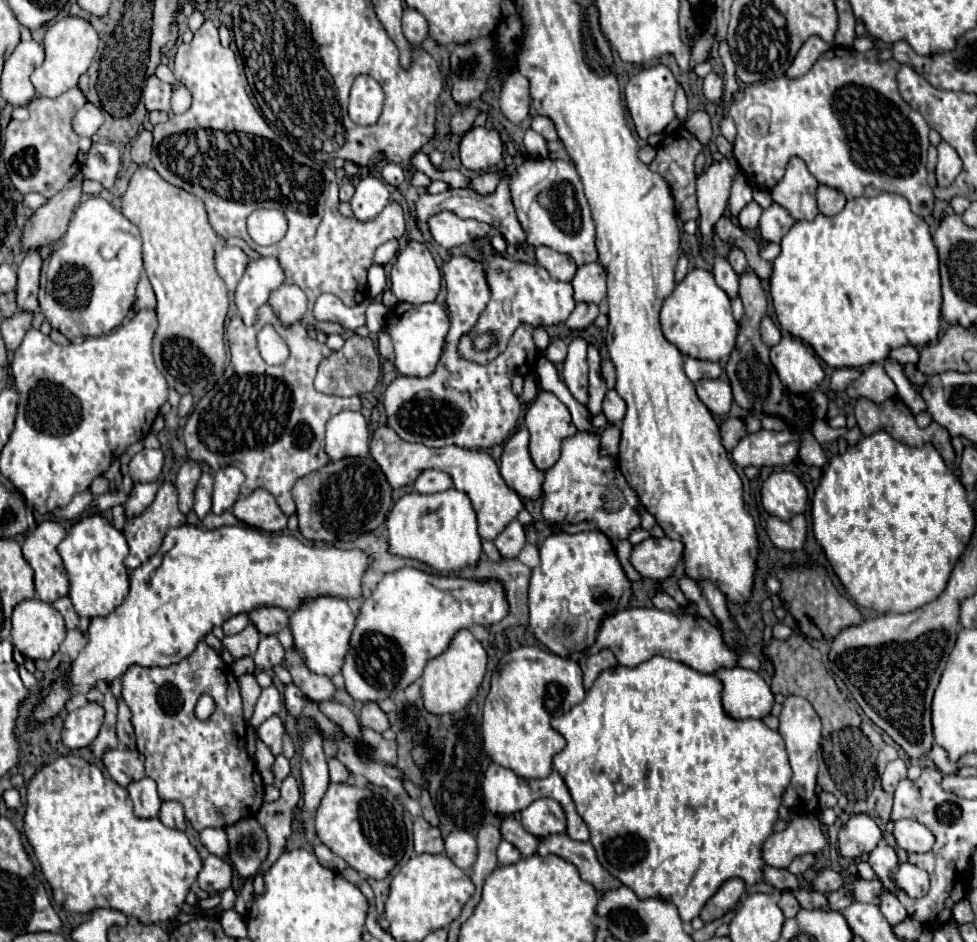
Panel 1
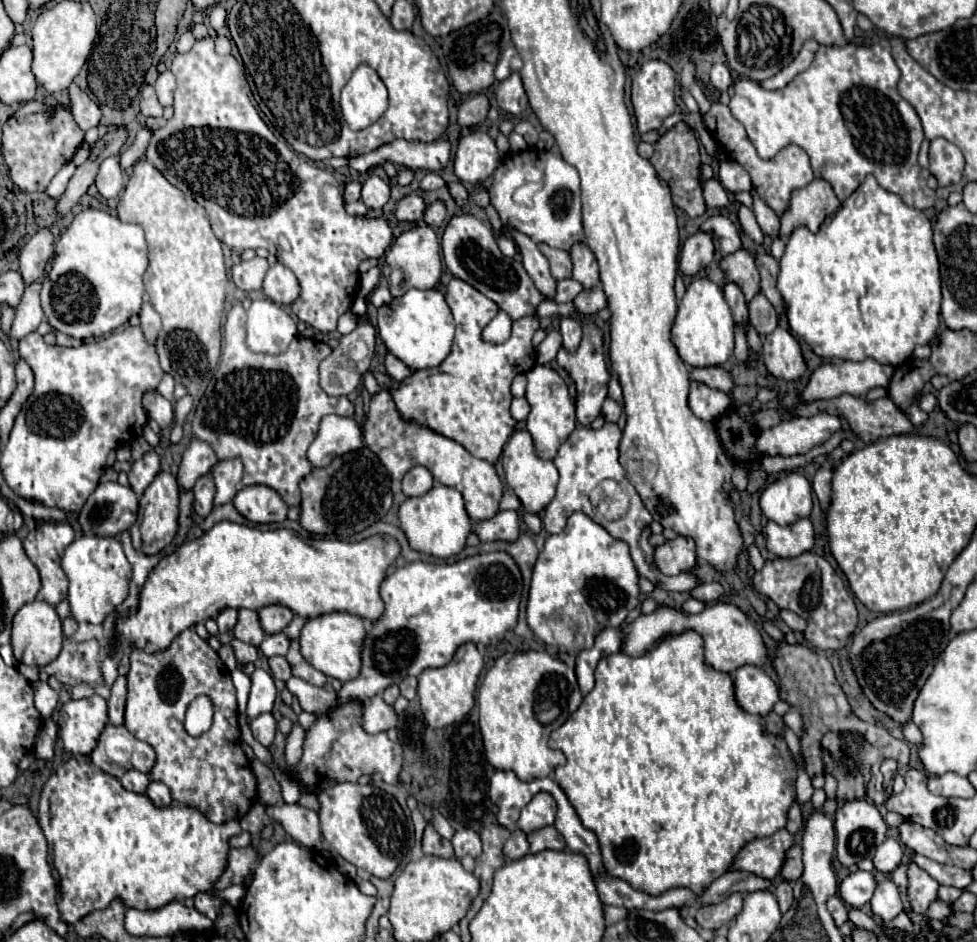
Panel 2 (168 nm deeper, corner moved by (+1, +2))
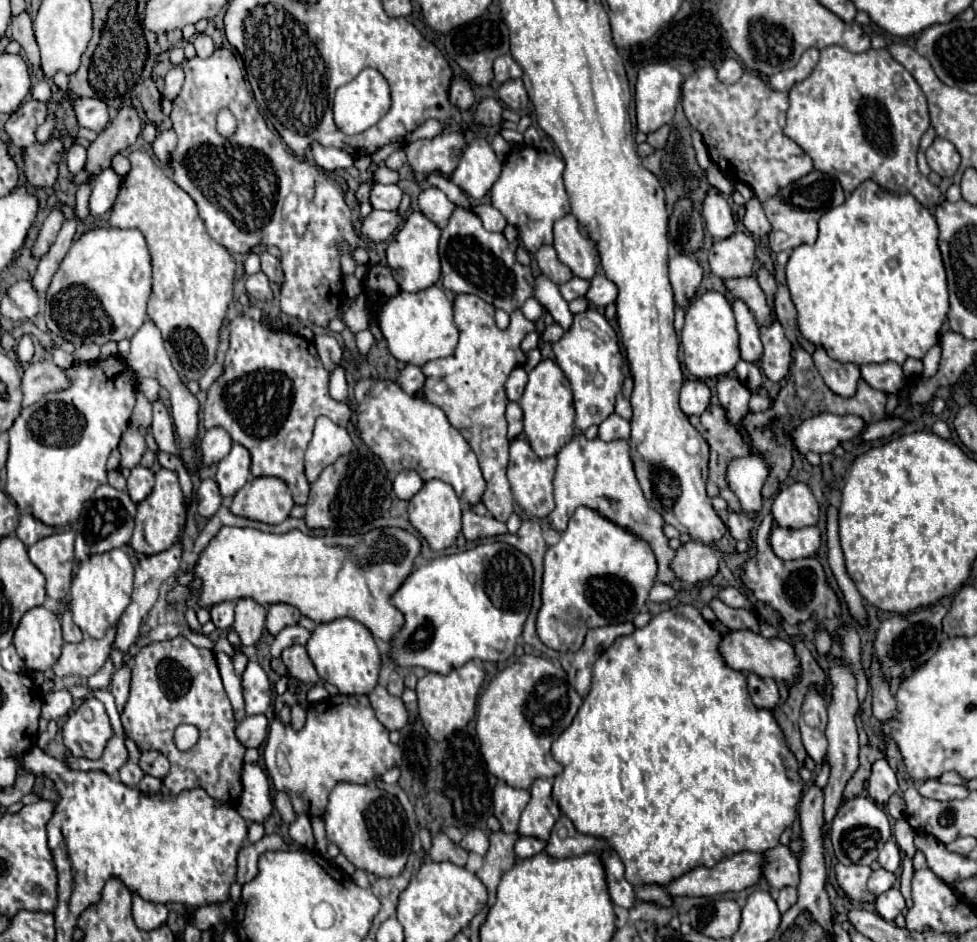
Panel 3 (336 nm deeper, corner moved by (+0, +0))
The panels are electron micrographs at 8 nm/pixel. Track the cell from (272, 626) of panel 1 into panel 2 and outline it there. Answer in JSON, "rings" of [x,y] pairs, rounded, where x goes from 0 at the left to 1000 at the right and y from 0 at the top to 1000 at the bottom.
{"rings":[[[270,643],[264,648],[266,652],[266,665],[270,667],[272,673],[282,673],[289,671],[297,660],[301,650],[293,643]]]}

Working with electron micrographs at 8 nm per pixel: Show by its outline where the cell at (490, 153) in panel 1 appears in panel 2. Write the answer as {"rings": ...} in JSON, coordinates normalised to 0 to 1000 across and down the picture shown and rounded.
{"rings":[[[483,140],[469,151],[465,185],[477,195],[493,195],[510,176],[510,157],[497,140]]]}

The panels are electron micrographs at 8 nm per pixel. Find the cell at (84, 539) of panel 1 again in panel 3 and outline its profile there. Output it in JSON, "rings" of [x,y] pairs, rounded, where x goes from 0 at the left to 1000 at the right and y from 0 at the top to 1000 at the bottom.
{"rings":[[[118,582],[107,588],[91,590],[89,594],[81,597],[75,607],[71,637],[75,660],[93,677],[103,677],[114,665],[120,662],[122,654],[134,639],[134,631],[136,631],[136,599],[128,584]]]}

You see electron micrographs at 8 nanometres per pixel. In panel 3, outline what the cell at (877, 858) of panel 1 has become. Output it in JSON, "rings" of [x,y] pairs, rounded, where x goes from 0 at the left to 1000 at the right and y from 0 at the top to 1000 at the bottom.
{"rings":[[[914,890],[904,898],[904,902],[900,904],[898,915],[900,915],[902,921],[906,921],[910,926],[918,926],[920,924],[920,919],[922,919],[922,904],[920,904],[920,898],[918,898],[918,894]]]}

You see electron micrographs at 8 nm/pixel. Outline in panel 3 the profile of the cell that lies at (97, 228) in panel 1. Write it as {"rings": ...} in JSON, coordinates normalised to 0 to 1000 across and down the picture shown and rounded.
{"rings":[[[95,242],[85,246],[79,255],[75,255],[73,265],[64,274],[60,287],[56,289],[52,304],[48,308],[48,323],[46,323],[46,340],[50,350],[58,348],[62,359],[85,365],[97,363],[107,365],[112,361],[126,361],[134,359],[150,335],[150,316],[155,310],[155,276],[148,251],[142,244],[124,244],[124,242]]]}

